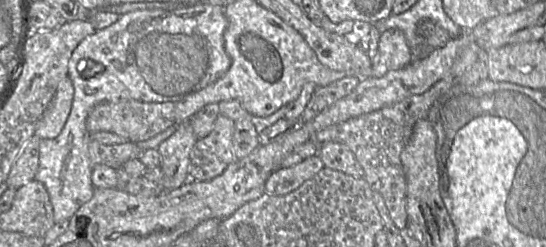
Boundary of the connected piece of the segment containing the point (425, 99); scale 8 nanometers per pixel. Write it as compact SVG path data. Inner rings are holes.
M446 75L422 94L412 95L379 110L329 126L315 135L314 140L319 145L335 142L347 146L352 151L363 168L363 178L373 191L382 197L392 222L401 230L406 229L408 223L407 182L401 153L412 135L416 122L427 117L434 102L446 93L456 80L451 75Z

